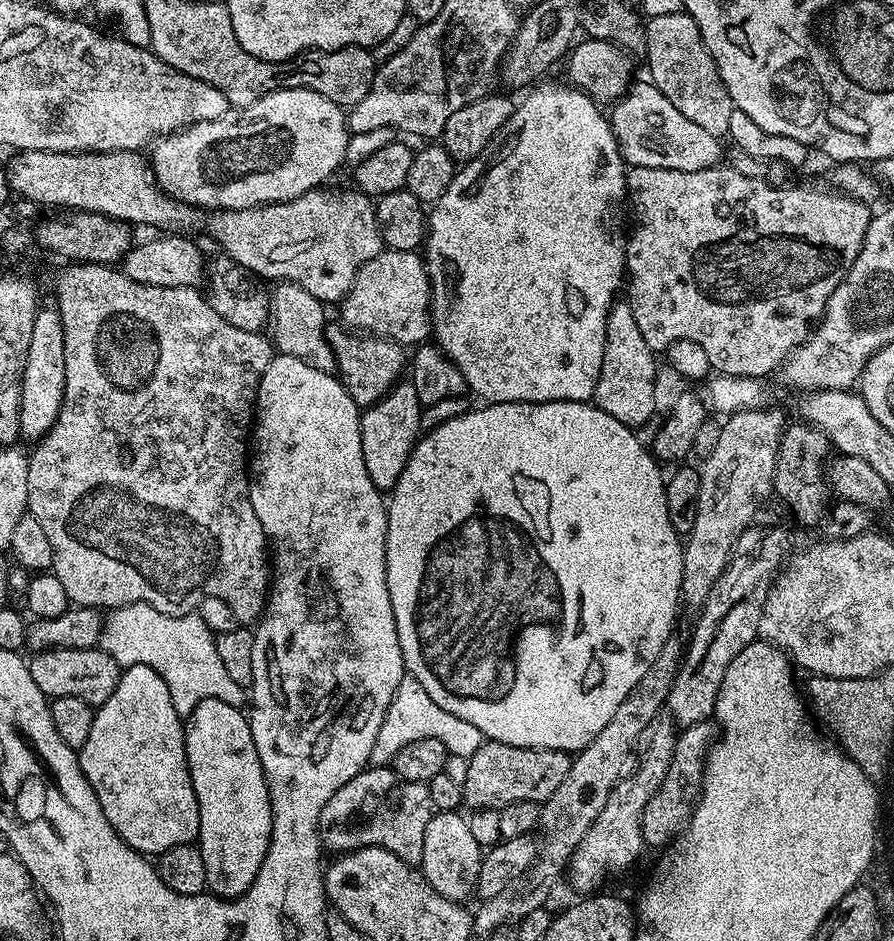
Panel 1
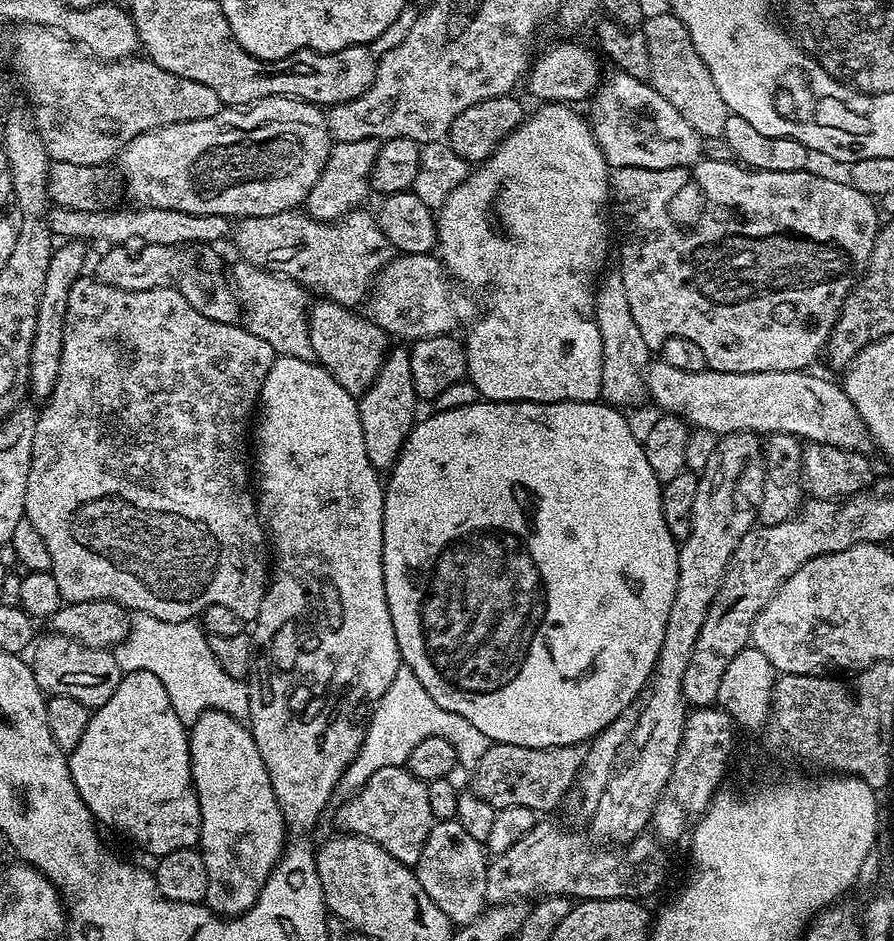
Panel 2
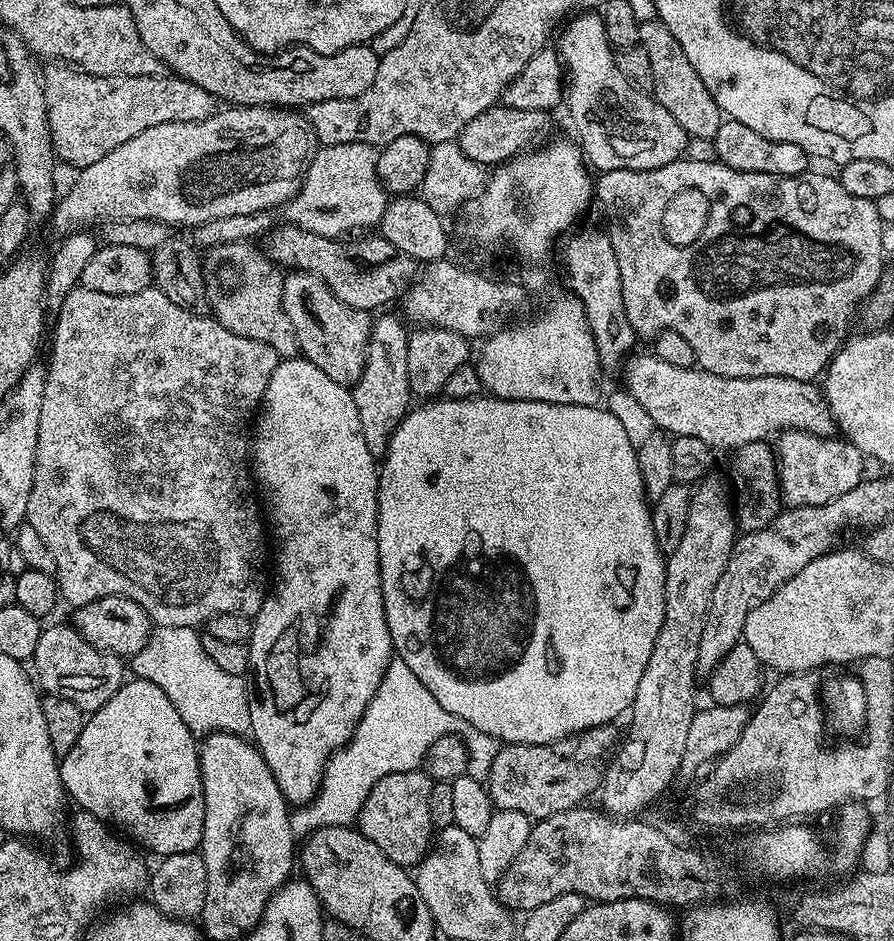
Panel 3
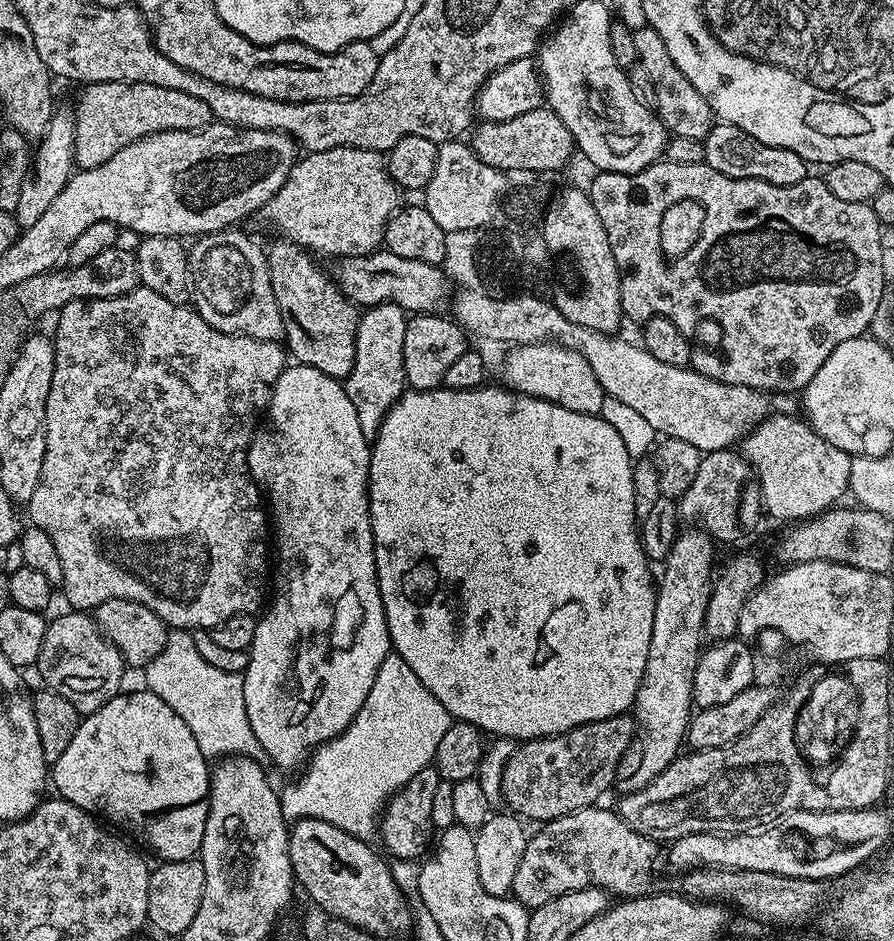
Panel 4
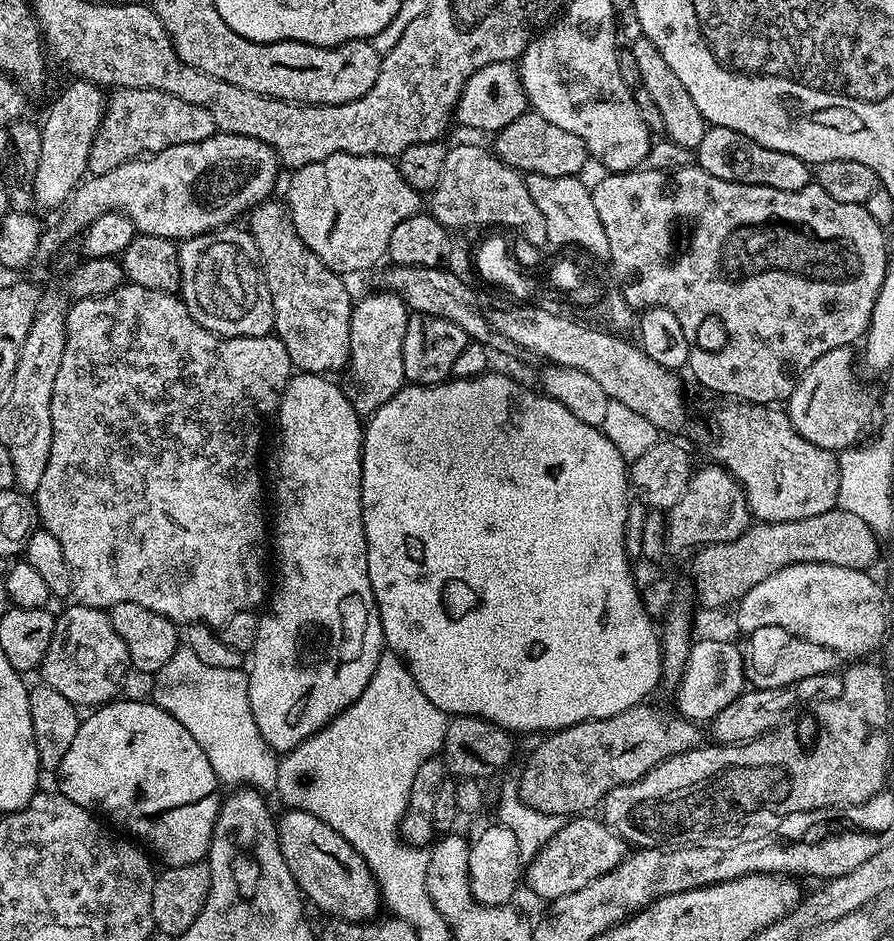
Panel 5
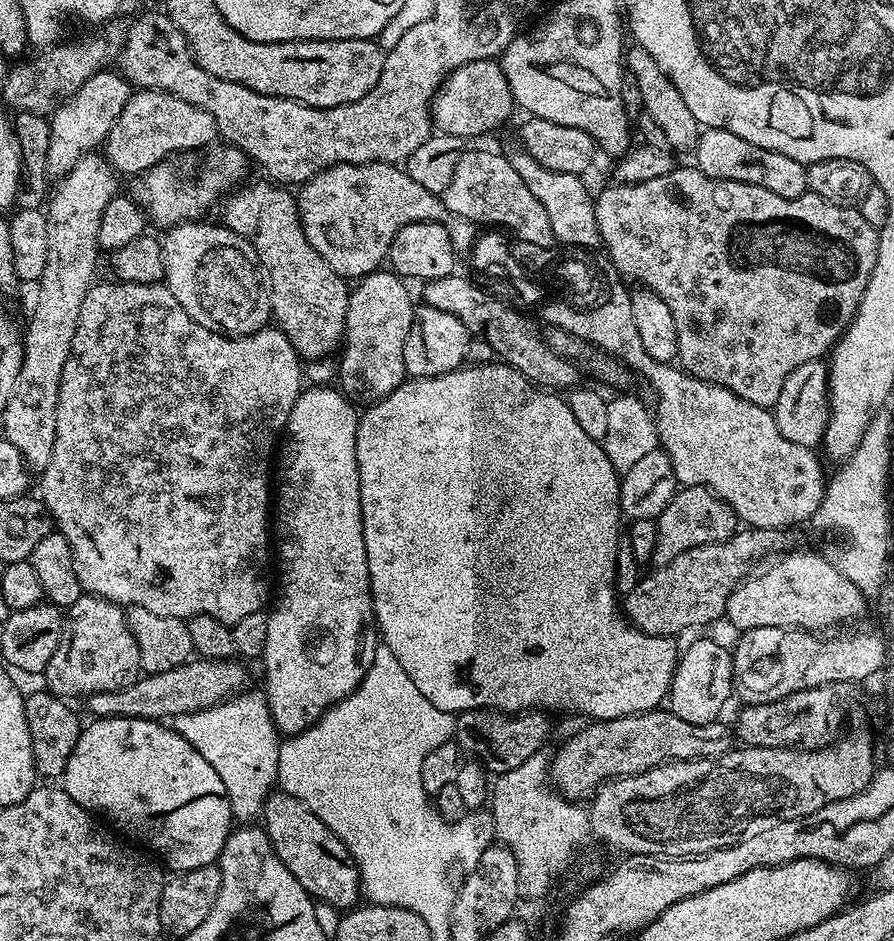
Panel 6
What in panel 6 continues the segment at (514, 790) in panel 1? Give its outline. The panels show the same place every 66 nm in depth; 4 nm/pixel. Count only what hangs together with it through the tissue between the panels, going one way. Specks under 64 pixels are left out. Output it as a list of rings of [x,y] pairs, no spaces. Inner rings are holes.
[[[671,710],[639,712],[622,718],[588,722],[581,732],[574,733],[557,750],[556,757],[551,757],[547,778],[551,787],[565,799],[584,802],[595,796],[596,789],[607,780],[642,774],[659,764],[671,764],[673,760],[707,760],[731,752],[733,729],[720,723],[685,722]]]

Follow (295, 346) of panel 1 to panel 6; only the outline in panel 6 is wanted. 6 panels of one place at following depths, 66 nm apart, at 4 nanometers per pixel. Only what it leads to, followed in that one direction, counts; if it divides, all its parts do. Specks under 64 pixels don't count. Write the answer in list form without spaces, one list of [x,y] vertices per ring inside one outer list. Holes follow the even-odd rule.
[[[204,223],[177,224],[163,233],[163,283],[170,294],[178,298],[178,306],[182,306],[198,326],[206,326],[206,330],[225,336],[249,336],[270,320],[268,294],[258,271],[252,242],[219,223]]]

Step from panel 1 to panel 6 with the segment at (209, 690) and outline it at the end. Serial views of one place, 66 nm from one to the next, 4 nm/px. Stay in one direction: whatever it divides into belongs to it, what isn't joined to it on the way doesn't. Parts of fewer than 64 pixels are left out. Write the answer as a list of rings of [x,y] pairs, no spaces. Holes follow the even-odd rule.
[[[248,690],[200,712],[177,716],[174,727],[210,766],[214,766],[218,778],[222,778],[222,786],[226,786],[232,803],[233,817],[240,822],[255,821],[252,819],[263,813],[265,800],[277,787],[278,750],[282,743],[281,733],[277,732],[268,712],[267,699]]]

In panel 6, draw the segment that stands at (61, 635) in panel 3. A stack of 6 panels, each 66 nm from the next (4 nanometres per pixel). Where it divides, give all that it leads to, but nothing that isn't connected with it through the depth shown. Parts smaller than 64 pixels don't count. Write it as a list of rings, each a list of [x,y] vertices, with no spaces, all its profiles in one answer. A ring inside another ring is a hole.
[[[81,594],[78,602],[67,608],[58,650],[43,670],[47,691],[61,698],[87,698],[95,692],[122,690],[141,675],[138,642],[128,629],[125,609],[101,596]]]

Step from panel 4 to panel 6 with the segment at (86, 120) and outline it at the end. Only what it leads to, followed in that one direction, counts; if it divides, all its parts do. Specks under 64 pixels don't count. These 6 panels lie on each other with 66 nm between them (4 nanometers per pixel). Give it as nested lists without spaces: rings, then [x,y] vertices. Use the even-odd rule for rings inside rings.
[[[136,90],[126,102],[126,110],[122,110],[118,122],[114,122],[110,130],[106,159],[117,173],[143,174],[177,154],[192,154],[195,148],[207,149],[217,143],[219,136],[218,122],[214,122],[214,117],[206,110],[190,102],[182,102],[182,98],[174,94]]]

